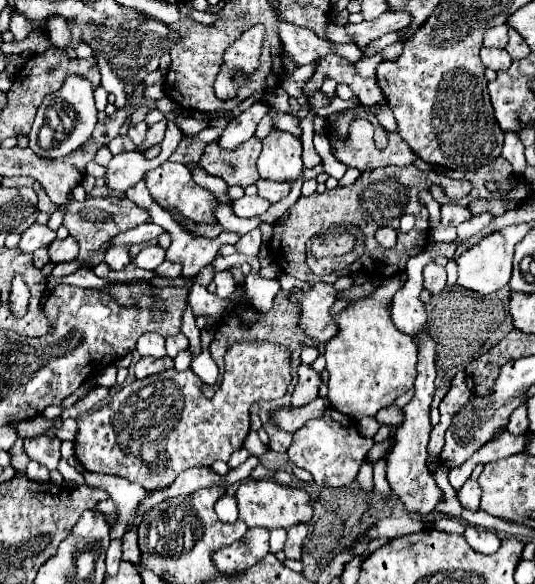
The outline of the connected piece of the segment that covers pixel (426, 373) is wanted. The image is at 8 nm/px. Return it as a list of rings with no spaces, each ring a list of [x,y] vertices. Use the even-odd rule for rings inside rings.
[[[424,332],[420,336],[420,350],[418,350],[418,376],[416,376],[416,384],[414,384],[414,398],[410,404],[404,406],[404,422],[402,426],[398,428],[396,432],[396,444],[392,448],[392,452],[388,454],[388,482],[390,482],[390,488],[398,494],[398,498],[404,502],[406,510],[424,520],[428,518],[428,514],[436,508],[436,504],[442,500],[442,490],[438,488],[434,476],[428,472],[426,468],[426,446],[428,446],[428,438],[430,438],[430,432],[432,432],[432,426],[430,426],[430,402],[432,402],[432,396],[434,396],[434,378],[436,378],[436,372],[434,372],[434,340],[430,338],[428,332]]]

